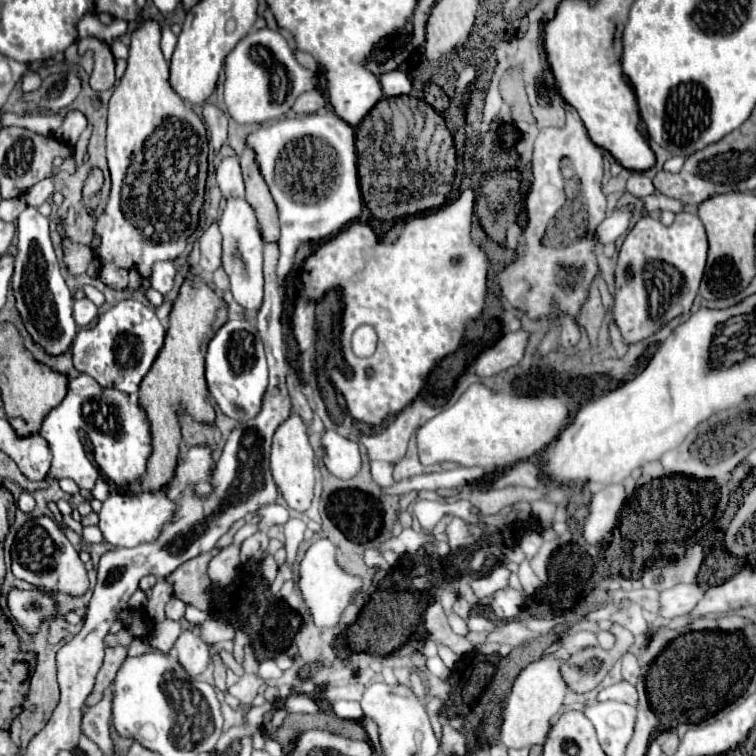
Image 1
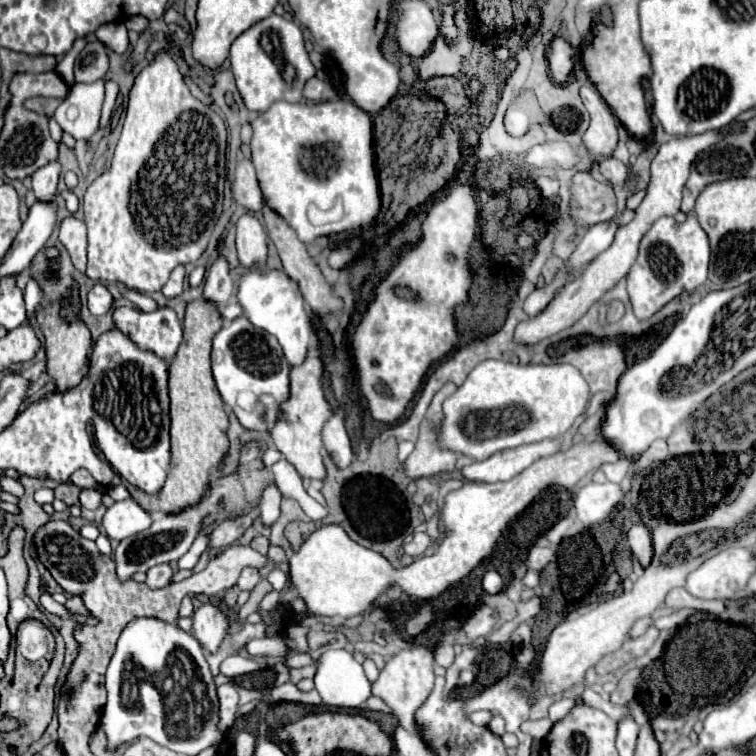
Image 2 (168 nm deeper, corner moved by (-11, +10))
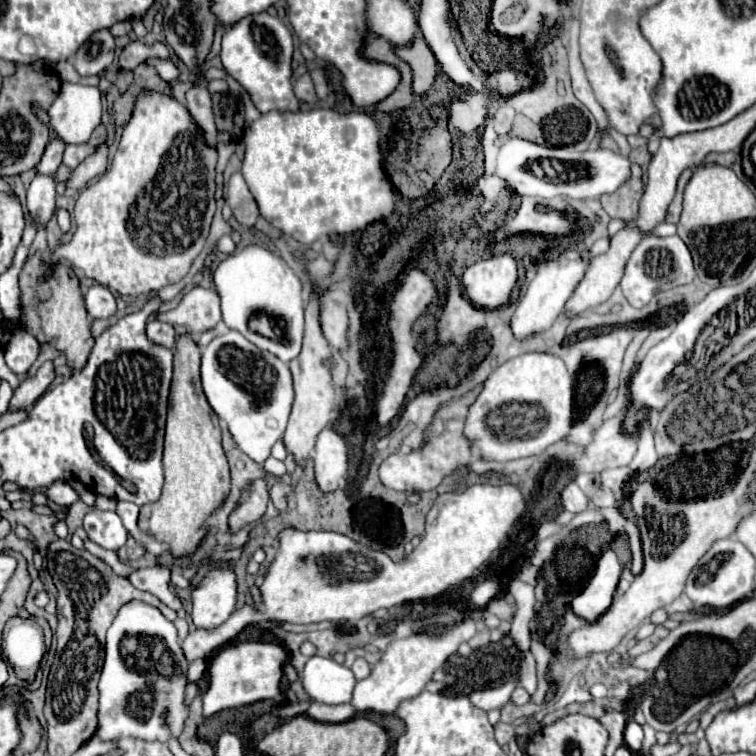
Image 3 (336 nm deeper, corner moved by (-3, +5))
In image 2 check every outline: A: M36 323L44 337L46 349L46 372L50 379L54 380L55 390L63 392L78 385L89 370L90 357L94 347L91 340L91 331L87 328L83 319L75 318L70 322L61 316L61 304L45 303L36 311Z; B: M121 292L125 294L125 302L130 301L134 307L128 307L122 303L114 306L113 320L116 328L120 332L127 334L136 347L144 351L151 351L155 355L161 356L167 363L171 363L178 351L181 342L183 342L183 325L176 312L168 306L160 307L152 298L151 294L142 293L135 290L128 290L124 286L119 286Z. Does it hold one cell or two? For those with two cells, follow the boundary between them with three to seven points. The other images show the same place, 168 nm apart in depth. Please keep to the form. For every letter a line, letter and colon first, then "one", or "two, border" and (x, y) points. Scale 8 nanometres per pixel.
A: one
B: two, border (133, 307), (143, 311), (153, 311), (159, 307)

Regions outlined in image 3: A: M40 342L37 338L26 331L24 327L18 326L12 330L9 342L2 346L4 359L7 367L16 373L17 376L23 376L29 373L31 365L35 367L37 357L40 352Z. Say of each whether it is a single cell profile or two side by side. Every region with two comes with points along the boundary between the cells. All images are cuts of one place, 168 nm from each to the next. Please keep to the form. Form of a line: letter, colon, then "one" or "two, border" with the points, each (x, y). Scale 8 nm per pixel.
A: one

